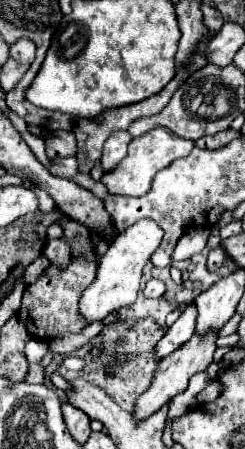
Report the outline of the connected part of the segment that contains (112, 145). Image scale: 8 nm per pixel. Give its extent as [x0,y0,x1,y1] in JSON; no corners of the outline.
[102,132,132,170]

